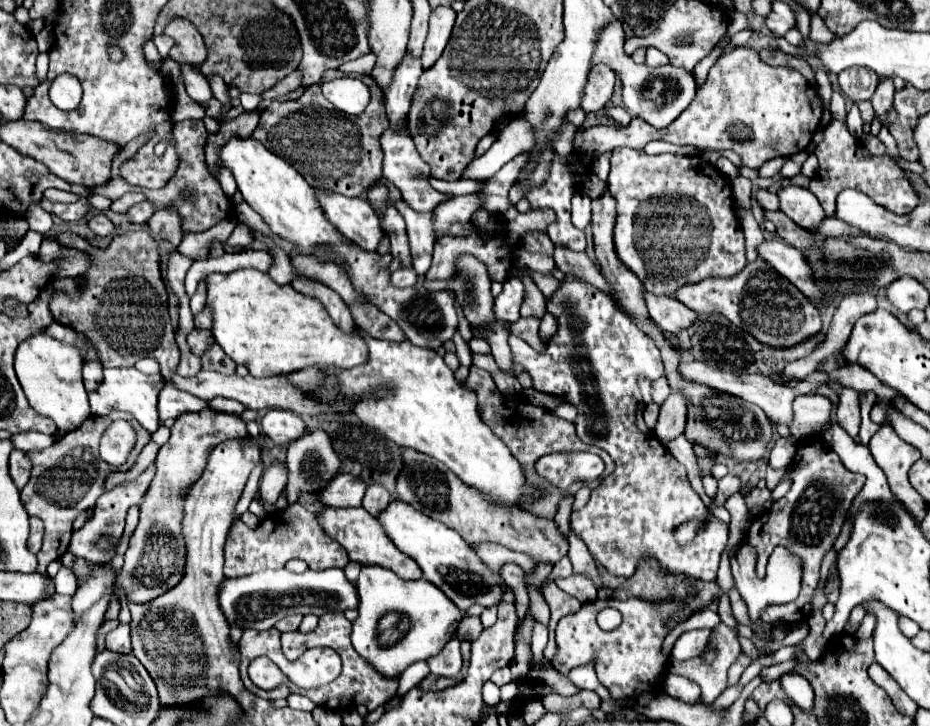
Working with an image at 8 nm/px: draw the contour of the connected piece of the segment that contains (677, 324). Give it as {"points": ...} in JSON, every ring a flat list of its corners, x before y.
{"points":[[644,291,644,301,646,301,650,317,664,331,678,333,680,329,688,327,696,319,696,313,692,309,684,307,680,301,676,301,672,297,654,295,654,293]]}

